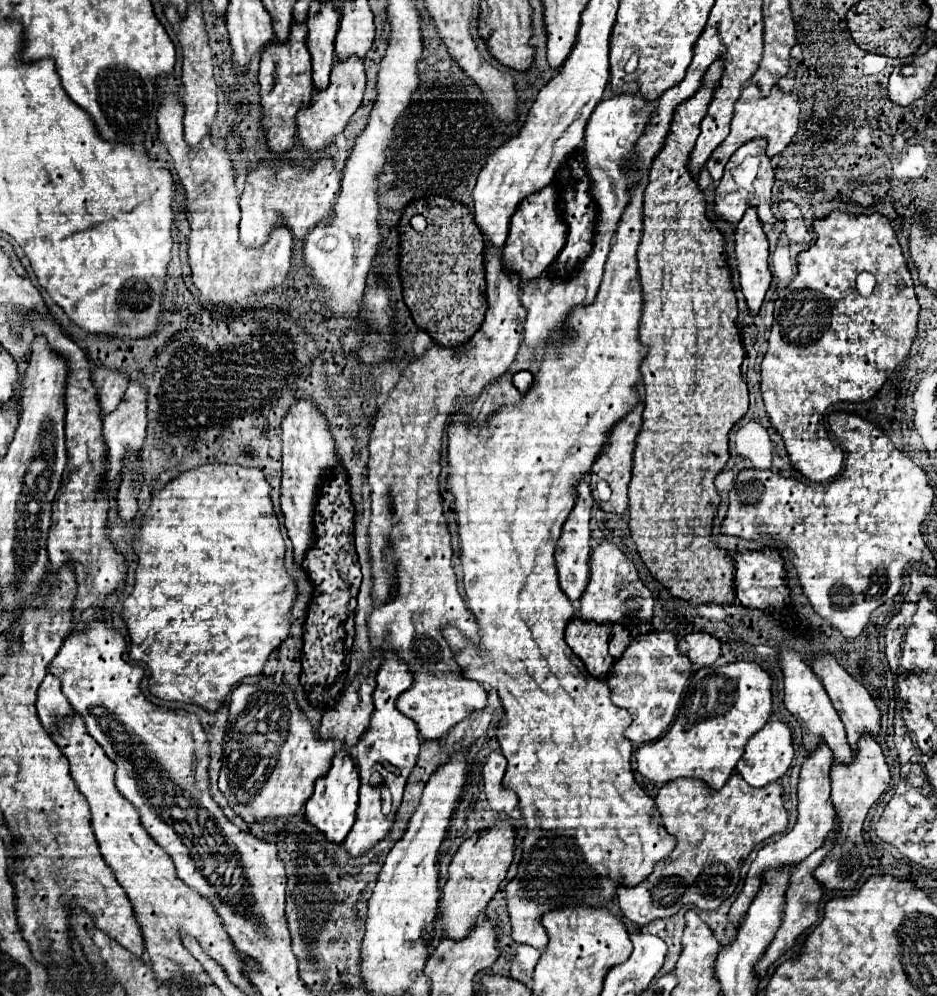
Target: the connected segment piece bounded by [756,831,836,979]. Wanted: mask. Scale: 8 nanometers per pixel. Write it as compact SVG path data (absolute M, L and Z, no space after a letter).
M832 831L830 839L828 839L828 843L824 843L824 847L816 849L812 855L808 855L808 859L800 861L800 863L792 869L792 873L790 873L790 883L788 883L788 889L786 889L786 895L784 895L786 907L784 907L782 925L780 925L780 929L776 931L776 937L772 939L772 943L768 945L768 949L764 951L764 955L760 957L760 961L756 963L756 977L762 979L762 977L768 973L768 969L772 967L772 963L774 963L776 959L780 959L784 953L788 953L788 951L796 945L798 937L800 937L810 925L816 923L816 919L818 919L818 901L820 901L820 897L822 897L822 887L820 887L818 881L812 877L812 873L814 873L814 869L822 863L822 859L828 855L828 851L832 849L832 839L836 839L836 831Z

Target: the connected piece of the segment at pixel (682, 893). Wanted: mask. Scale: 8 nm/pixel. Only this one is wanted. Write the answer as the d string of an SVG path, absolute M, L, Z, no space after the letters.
M734 773L718 791L708 789L702 781L670 781L660 787L656 807L662 813L666 831L676 837L676 847L668 859L654 865L654 871L642 883L634 887L620 885L616 891L622 913L638 925L672 917L684 905L696 905L702 911L718 909L734 895L740 865L750 851L764 839L782 833L788 827L780 783L756 789L750 787L740 773Z

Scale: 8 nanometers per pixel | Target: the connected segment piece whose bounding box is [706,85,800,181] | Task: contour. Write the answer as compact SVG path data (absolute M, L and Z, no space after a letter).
M756 85L744 87L740 99L736 101L734 107L734 117L732 117L732 125L730 125L730 135L724 139L724 143L712 153L712 159L706 163L706 169L710 171L712 179L718 181L724 173L724 165L728 163L728 159L732 157L732 153L742 147L744 143L752 141L752 139L766 139L768 141L768 149L766 155L774 157L780 151L784 151L784 147L792 141L792 137L798 131L798 113L800 113L800 103L796 93L782 93L778 87L774 87L770 91L770 95L766 99L762 99L760 89Z

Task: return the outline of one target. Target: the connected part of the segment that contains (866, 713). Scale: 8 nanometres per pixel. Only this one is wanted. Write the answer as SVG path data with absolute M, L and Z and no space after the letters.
M820 655L812 661L812 669L816 671L816 675L822 679L824 689L830 695L830 701L834 705L834 709L838 711L844 727L846 727L846 735L848 735L848 743L852 747L852 751L858 751L858 739L862 735L872 735L876 741L880 737L880 709L876 707L874 699L870 697L868 689L858 683L856 679L852 679L838 663L832 655Z

